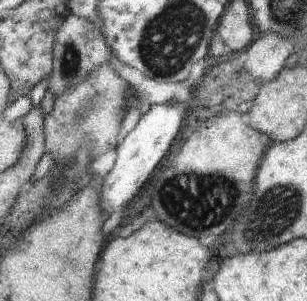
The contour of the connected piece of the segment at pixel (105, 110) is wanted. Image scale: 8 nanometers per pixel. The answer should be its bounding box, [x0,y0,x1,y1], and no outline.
[44,61,129,159]

